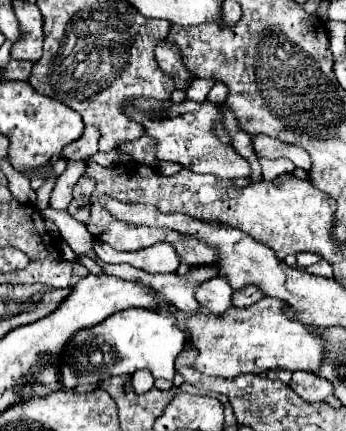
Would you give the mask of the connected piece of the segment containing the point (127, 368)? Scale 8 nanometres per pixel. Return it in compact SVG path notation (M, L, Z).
M129 308L109 316L103 324L77 332L63 356L63 386L67 390L81 388L81 392L95 390L99 380L119 374L133 374L137 370L151 370L155 378L173 380L175 358L185 348L187 334L177 326L175 316L165 316L147 308Z

